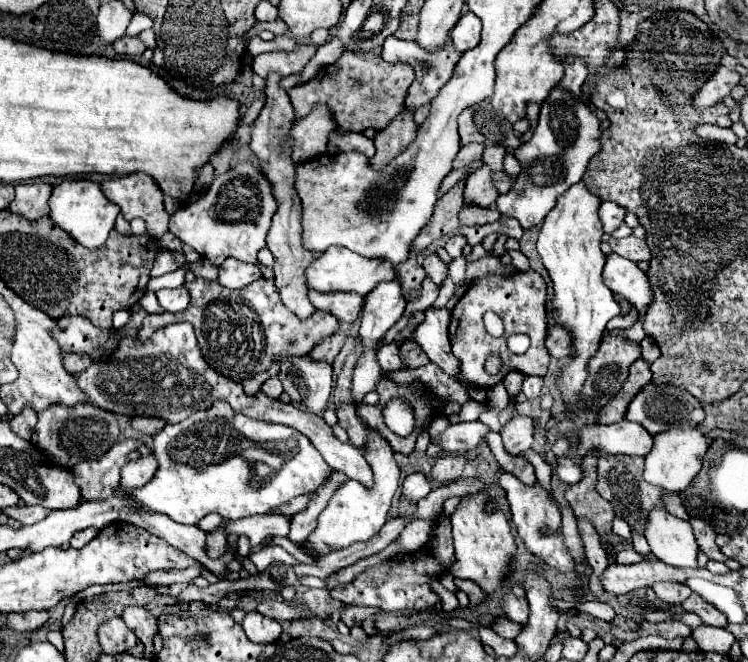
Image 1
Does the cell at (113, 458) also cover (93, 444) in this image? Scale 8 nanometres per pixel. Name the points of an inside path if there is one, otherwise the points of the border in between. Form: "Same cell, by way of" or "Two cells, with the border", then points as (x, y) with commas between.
Two cells, with the border (70, 467), (75, 466), (79, 462), (100, 458), (100, 455), (105, 454), (119, 440)

